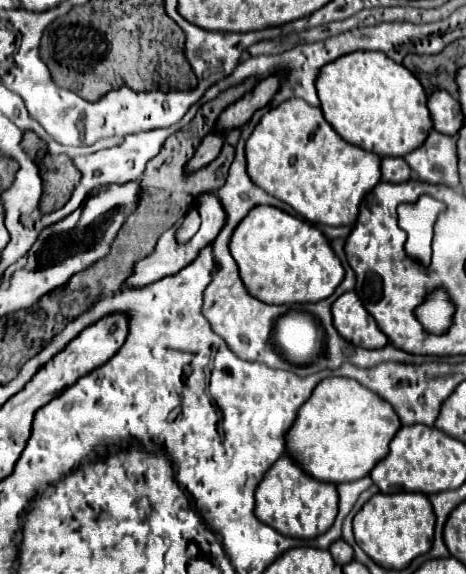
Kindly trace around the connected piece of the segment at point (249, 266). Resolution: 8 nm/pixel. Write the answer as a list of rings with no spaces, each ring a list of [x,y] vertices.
[[[255,206],[235,228],[229,248],[251,296],[267,304],[305,304],[329,298],[345,274],[321,230],[275,206]]]

